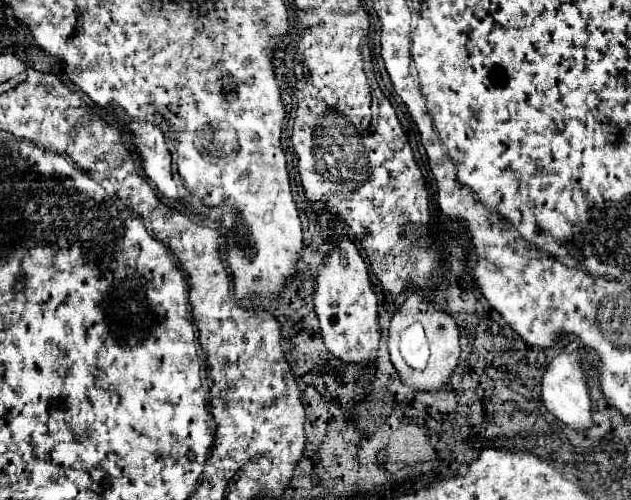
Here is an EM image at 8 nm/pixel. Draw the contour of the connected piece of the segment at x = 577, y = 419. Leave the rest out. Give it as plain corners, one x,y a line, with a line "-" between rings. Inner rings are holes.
572,342
568,344
546,368
544,378
542,378
542,404
546,406
548,412
552,412
558,420
568,424
574,430
588,430
592,428
592,400
588,392
588,382
586,382
586,372
582,370
582,360
578,352
578,344

